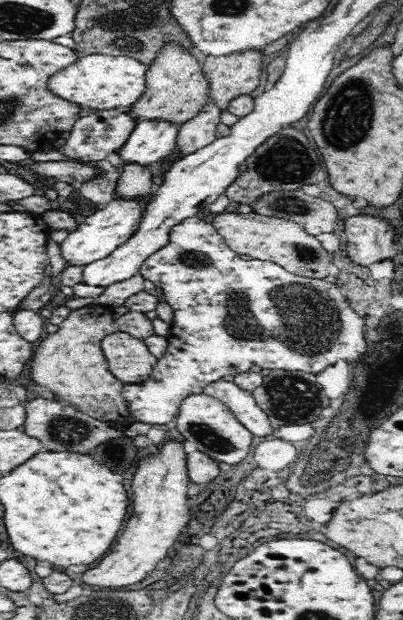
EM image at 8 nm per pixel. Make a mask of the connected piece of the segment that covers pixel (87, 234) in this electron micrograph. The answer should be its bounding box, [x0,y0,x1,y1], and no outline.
[59,197,148,266]

